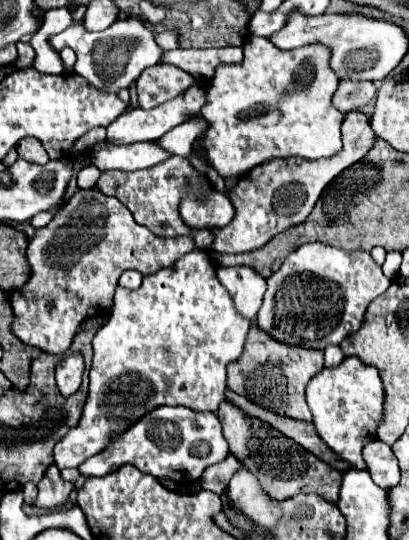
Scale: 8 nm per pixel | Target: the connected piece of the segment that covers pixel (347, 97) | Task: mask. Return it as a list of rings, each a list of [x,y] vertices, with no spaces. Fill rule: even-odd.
[[[342,80],[338,92],[334,94],[334,106],[338,106],[338,110],[346,114],[366,106],[374,98],[374,94],[376,94],[376,86],[372,82]]]

